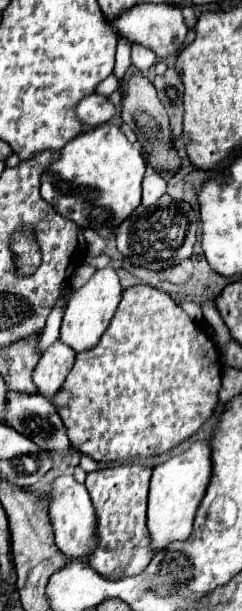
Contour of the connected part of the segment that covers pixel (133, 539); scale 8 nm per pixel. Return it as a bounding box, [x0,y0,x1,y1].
[86,466,154,578]

